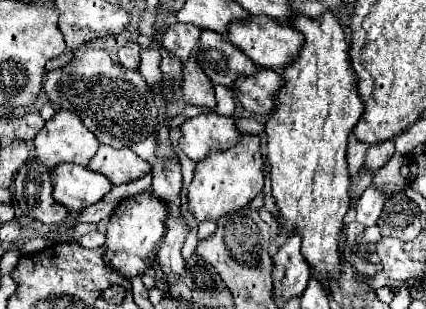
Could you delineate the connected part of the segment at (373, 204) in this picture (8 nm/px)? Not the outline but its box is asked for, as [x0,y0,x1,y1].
[355,187,391,227]

